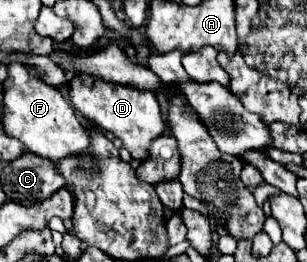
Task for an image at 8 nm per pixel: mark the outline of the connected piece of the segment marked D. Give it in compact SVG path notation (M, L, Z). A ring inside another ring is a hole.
M77 76L69 82L69 98L75 110L85 116L101 132L111 132L123 140L123 146L139 162L151 156L151 142L165 134L167 122L163 120L157 96L153 92L137 92L137 88L125 88L121 84L105 84L103 80L89 80L89 76Z

